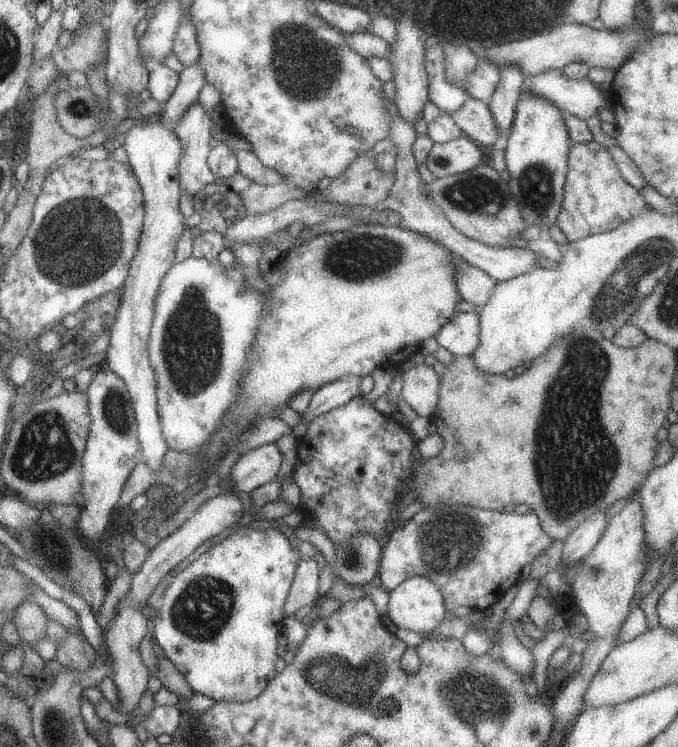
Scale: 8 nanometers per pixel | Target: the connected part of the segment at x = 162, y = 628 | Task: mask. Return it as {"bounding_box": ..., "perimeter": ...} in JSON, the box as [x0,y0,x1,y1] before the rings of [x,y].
{"bounding_box":[150,527,300,702],"perimeter":[[[242,527],[227,536],[225,540],[211,545],[209,550],[203,552],[199,558],[193,560],[191,564],[177,573],[175,578],[169,580],[171,583],[165,588],[165,592],[163,592],[156,608],[156,614],[150,621],[151,632],[153,632],[154,640],[163,651],[164,656],[175,666],[177,673],[185,680],[186,686],[193,693],[201,694],[206,698],[211,698],[213,701],[244,702],[256,698],[261,694],[261,690],[265,689],[267,682],[276,674],[274,664],[276,660],[279,660],[276,656],[279,628],[275,624],[279,624],[285,618],[282,610],[283,604],[300,559],[299,550],[291,546],[291,542],[279,532],[279,529],[255,530],[252,527]]]}

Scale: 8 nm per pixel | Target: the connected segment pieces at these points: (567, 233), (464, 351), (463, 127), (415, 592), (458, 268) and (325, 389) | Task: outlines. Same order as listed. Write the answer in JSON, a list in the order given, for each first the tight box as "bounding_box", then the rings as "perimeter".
[{"bounding_box":[555,139,648,242],"perimeter":[[[593,139],[589,142],[569,142],[561,212],[557,214],[555,221],[568,242],[613,230],[621,222],[629,220],[633,214],[641,214],[641,210],[645,208],[648,205],[641,194],[621,180],[619,170],[605,148]]]},{"bounding_box":[433,311,478,356],"perimeter":[[[456,311],[433,338],[439,347],[453,356],[471,355],[478,344],[478,312]]]},{"bounding_box":[450,97,497,147],"perimeter":[[[467,97],[463,106],[450,116],[460,133],[469,136],[477,145],[492,147],[497,142],[497,126],[487,102]]]},{"bounding_box":[387,576,446,636],"perimeter":[[[409,576],[398,586],[395,586],[389,593],[387,600],[387,617],[394,626],[417,632],[423,636],[430,636],[435,628],[444,619],[446,614],[445,606],[441,597],[441,590],[423,576]]]},{"bounding_box":[451,254,495,308],"perimeter":[[[451,254],[451,262],[453,262],[453,280],[460,300],[476,308],[483,306],[491,294],[491,288],[495,286],[495,281],[479,268],[467,264],[457,254]]]},{"bounding_box":[300,375,361,423],"perimeter":[[[353,375],[341,377],[323,385],[316,390],[309,400],[307,408],[303,410],[303,414],[300,414],[301,421],[309,423],[313,418],[328,412],[331,408],[345,404],[353,396],[359,396],[361,379],[358,375]]]}]

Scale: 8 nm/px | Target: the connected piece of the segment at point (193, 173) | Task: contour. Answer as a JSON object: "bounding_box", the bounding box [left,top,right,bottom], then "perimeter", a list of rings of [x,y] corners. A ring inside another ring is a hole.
{"bounding_box":[172,101,216,215],"perimeter":[[[196,101],[187,108],[187,111],[172,131],[179,140],[181,148],[181,155],[179,156],[176,167],[179,192],[186,193],[191,197],[196,215],[208,206],[205,197],[201,194],[202,189],[207,184],[216,182],[206,164],[206,159],[210,152],[208,141],[211,139],[211,124],[210,116],[206,114],[204,109]]]}

